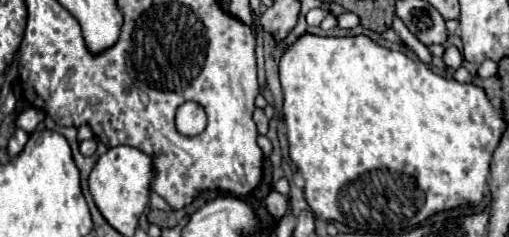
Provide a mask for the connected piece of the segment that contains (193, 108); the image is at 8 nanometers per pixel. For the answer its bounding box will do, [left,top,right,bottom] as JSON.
[176,103,206,135]

